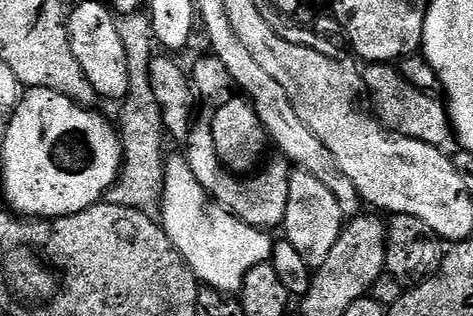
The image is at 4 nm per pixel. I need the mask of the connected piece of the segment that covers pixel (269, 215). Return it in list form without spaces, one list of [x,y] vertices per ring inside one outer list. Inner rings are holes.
[[[198,123],[190,131],[187,145],[189,145],[187,159],[195,178],[225,211],[232,212],[234,216],[256,228],[274,230],[273,228],[280,229],[284,225],[287,202],[291,194],[289,181],[291,168],[284,159],[277,158],[274,164],[266,163],[264,167],[252,174],[236,175],[225,168],[224,162],[216,153],[213,129],[208,123],[201,125]]]

